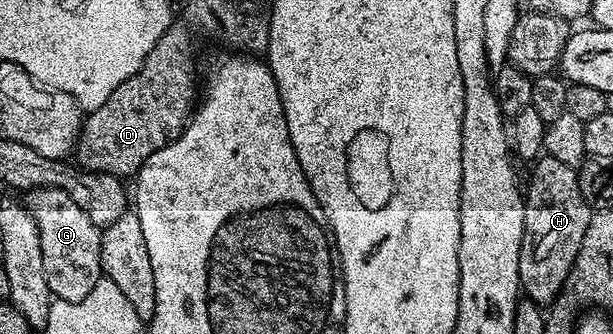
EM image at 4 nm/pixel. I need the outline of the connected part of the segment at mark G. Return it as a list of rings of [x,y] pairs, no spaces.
[[[32,188],[25,193],[24,207],[32,214],[40,230],[40,250],[44,250],[44,270],[51,297],[68,302],[80,302],[88,290],[103,279],[100,262],[102,234],[76,202],[62,188]]]

